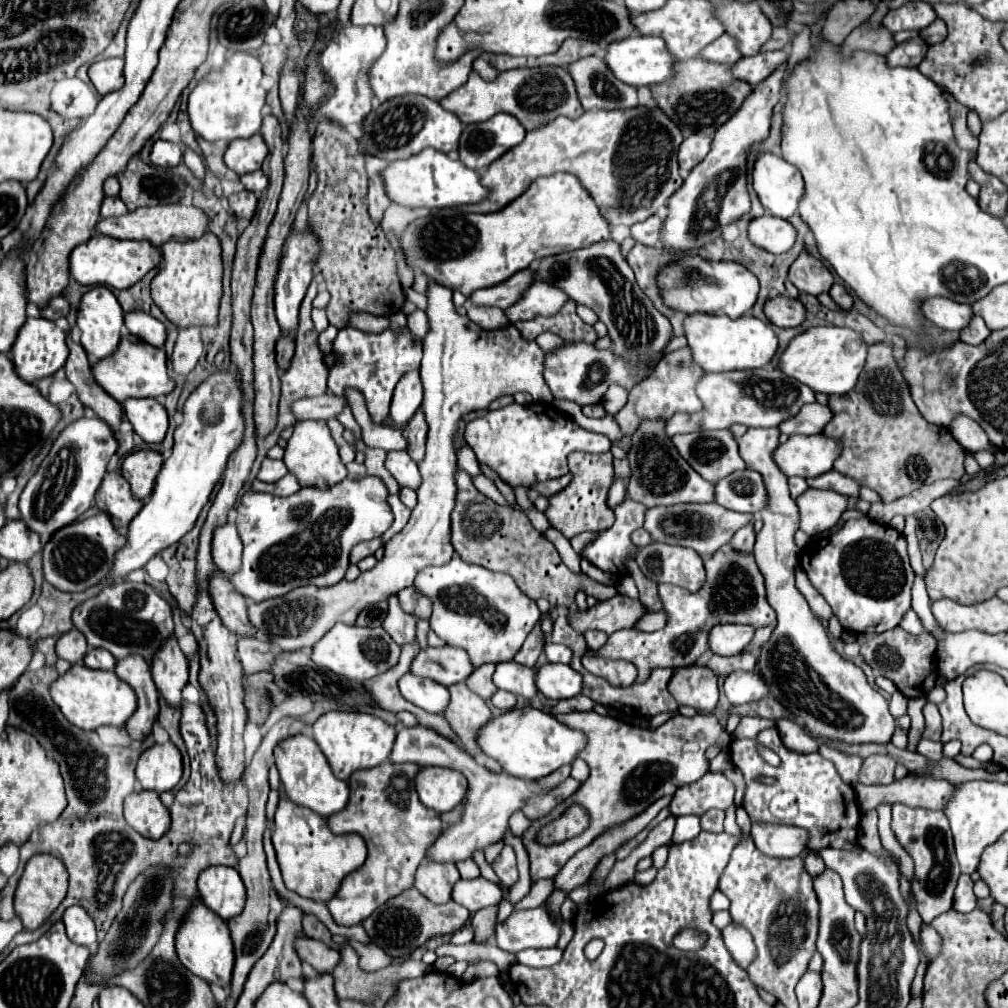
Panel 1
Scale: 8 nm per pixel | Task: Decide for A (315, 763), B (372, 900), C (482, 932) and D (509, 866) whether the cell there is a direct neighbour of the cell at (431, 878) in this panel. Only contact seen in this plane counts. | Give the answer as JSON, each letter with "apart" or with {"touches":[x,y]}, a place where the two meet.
{"A":"apart","B":{"touches":[416,871]},"C":"apart","D":"apart"}

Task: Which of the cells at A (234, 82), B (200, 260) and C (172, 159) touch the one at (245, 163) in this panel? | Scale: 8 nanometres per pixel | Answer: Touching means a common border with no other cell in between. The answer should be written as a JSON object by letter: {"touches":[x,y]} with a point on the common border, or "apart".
{"A":{"touches":[243,137]},"B":"apart","C":"apart"}

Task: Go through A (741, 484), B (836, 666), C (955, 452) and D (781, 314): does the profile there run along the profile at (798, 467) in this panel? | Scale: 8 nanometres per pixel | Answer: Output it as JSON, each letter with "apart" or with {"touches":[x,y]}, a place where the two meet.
{"A":"apart","B":{"touches":[776,463]},"C":{"touches":[839,447]},"D":"apart"}

